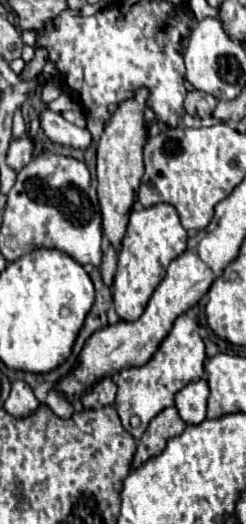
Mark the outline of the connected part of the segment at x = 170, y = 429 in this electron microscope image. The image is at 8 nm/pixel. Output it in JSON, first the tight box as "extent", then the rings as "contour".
{"extent":[134,407,186,467],"contour":[[[174,407],[162,409],[144,431],[142,439],[138,441],[138,451],[134,457],[134,467],[140,467],[144,461],[148,461],[154,455],[160,455],[166,447],[166,441],[170,437],[180,435],[186,429],[186,423],[180,419],[178,411]]]}

